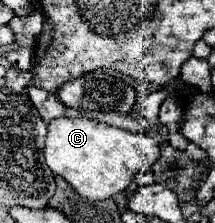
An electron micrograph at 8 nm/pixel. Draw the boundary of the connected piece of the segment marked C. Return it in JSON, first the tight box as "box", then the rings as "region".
{"box":[45,118,161,200],"region":[[[55,118],[47,124],[45,162],[63,176],[77,194],[89,200],[105,200],[123,192],[137,172],[149,170],[159,158],[161,150],[155,138],[149,134],[137,134],[121,130],[89,118]]]}

